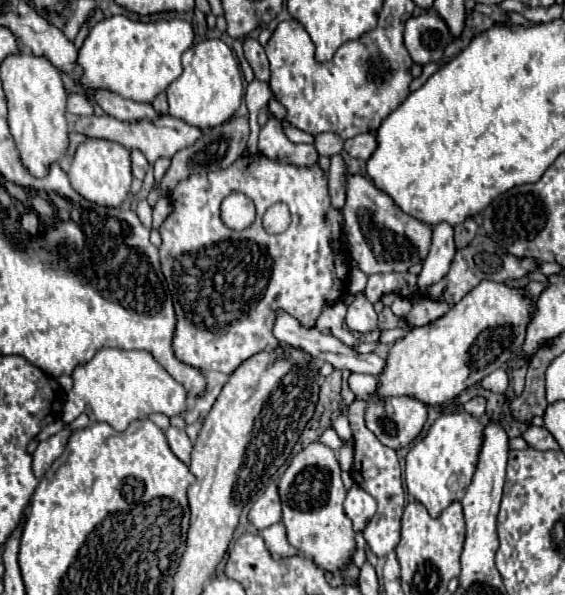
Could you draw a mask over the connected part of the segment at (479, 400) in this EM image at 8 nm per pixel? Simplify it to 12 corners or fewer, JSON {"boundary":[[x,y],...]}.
{"boundary":[[472,397],[464,409],[482,417],[486,409],[484,397]]}

